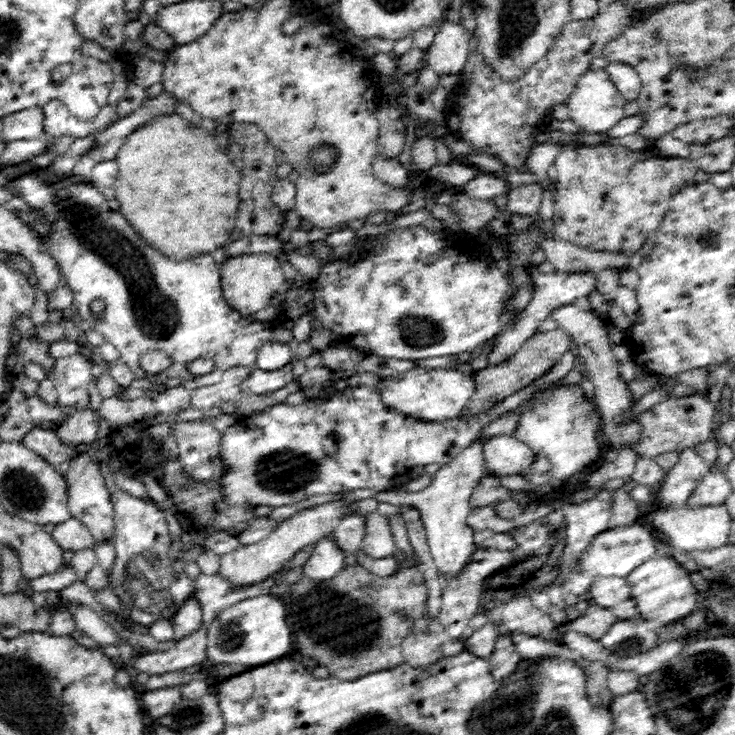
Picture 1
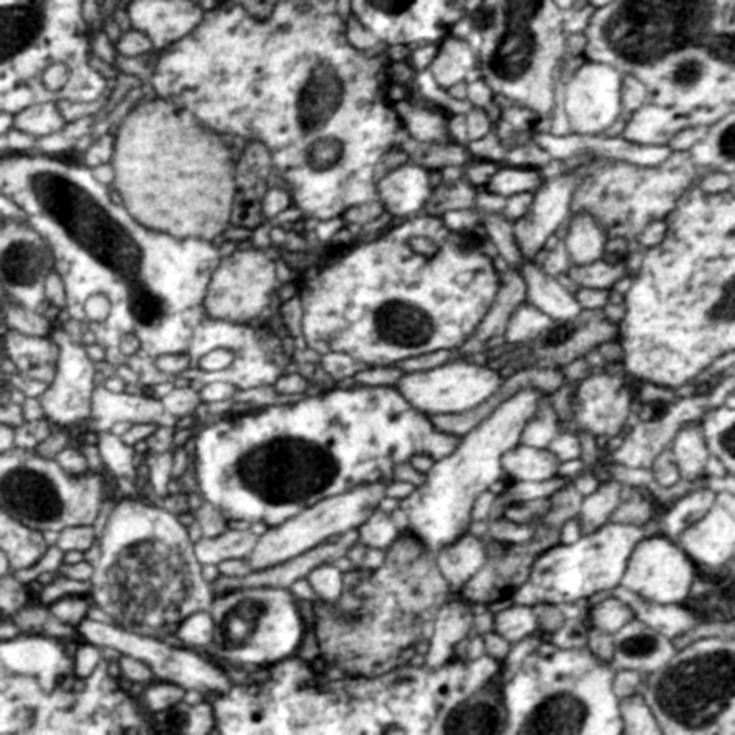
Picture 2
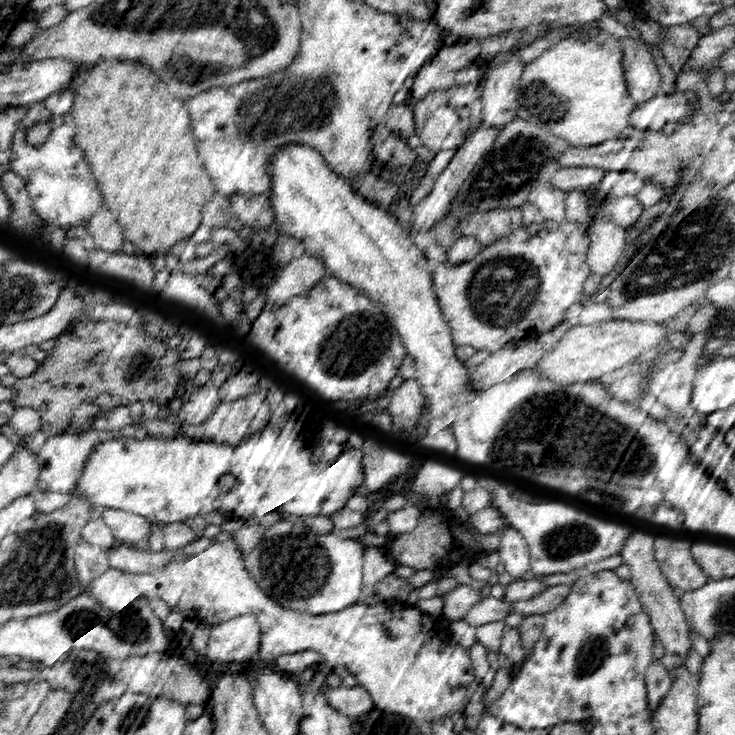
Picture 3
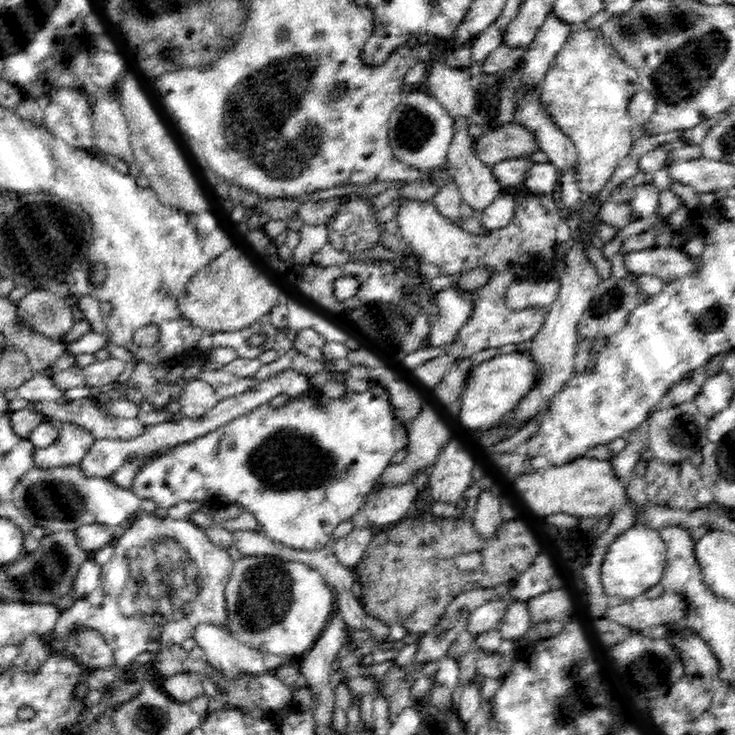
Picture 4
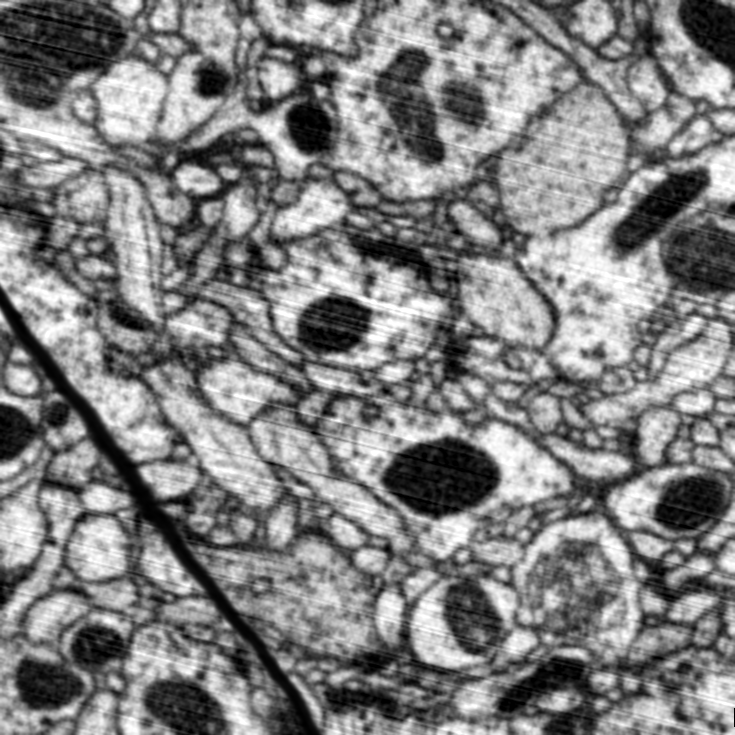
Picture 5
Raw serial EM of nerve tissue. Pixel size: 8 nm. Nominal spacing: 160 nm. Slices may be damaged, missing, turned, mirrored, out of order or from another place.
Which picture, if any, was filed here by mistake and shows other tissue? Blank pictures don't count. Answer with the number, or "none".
none

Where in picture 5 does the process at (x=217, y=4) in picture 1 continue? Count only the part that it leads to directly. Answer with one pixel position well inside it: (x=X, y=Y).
(x=592, y=21)

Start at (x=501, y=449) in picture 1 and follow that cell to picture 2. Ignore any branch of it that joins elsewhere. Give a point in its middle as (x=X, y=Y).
(x=523, y=463)

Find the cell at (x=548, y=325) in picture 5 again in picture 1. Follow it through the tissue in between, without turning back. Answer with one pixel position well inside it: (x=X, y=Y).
(x=249, y=282)

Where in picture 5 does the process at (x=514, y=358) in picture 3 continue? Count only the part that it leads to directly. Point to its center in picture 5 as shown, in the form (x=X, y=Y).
(x=283, y=440)

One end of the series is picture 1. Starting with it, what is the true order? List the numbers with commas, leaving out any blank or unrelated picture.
1, 2, 5, 4, 3

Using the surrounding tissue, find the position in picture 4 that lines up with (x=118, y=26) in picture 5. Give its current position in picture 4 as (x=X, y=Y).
(x=601, y=22)

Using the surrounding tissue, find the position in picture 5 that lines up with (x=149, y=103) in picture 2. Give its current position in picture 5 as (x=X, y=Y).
(x=583, y=105)

